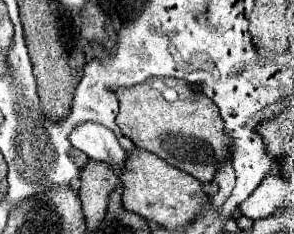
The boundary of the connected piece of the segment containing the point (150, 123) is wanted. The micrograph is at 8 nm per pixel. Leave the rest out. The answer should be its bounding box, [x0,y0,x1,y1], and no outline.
[117,78,229,182]

